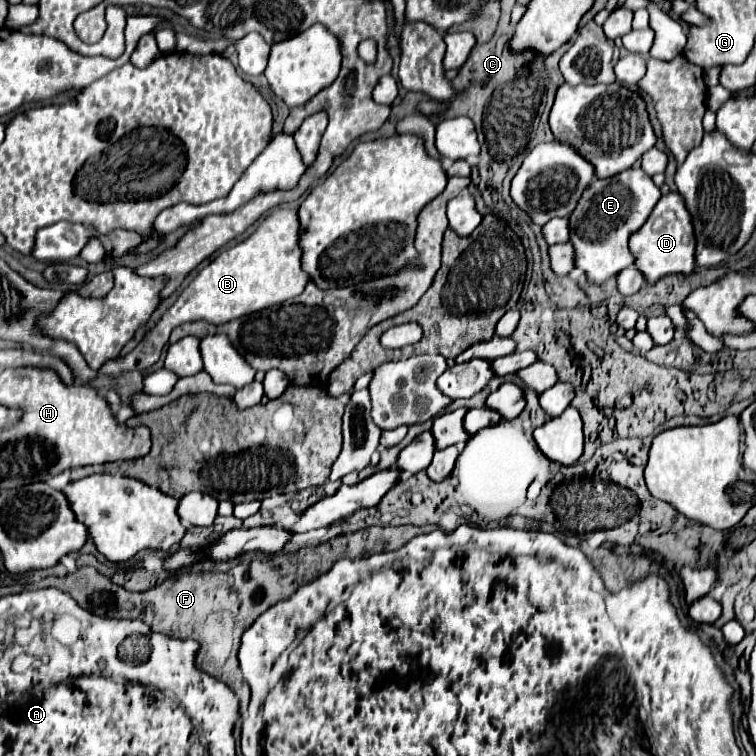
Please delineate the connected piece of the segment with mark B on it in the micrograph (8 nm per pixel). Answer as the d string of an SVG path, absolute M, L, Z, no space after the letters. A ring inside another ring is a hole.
M275 210L247 240L239 242L231 250L223 250L211 264L207 264L197 274L197 278L181 292L177 302L163 314L157 326L145 334L139 346L124 357L107 361L101 372L115 376L119 372L143 371L149 368L159 360L161 348L169 340L169 332L183 322L205 318L211 324L225 324L299 296L305 290L305 284L311 280L309 274L301 268L301 254L303 252L299 250L297 210Z

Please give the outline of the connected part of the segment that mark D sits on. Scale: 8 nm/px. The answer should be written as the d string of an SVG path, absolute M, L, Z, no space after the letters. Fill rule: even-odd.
M671 192L661 196L653 214L639 232L629 238L629 248L635 254L635 266L641 268L647 282L657 282L667 274L693 274L695 272L695 232L691 214L685 208L681 194Z

